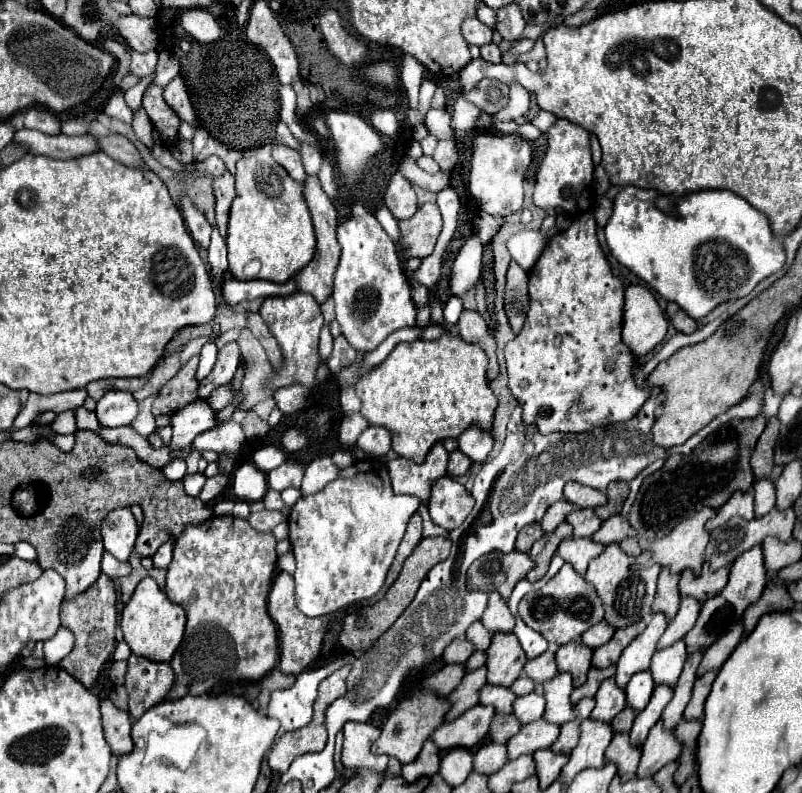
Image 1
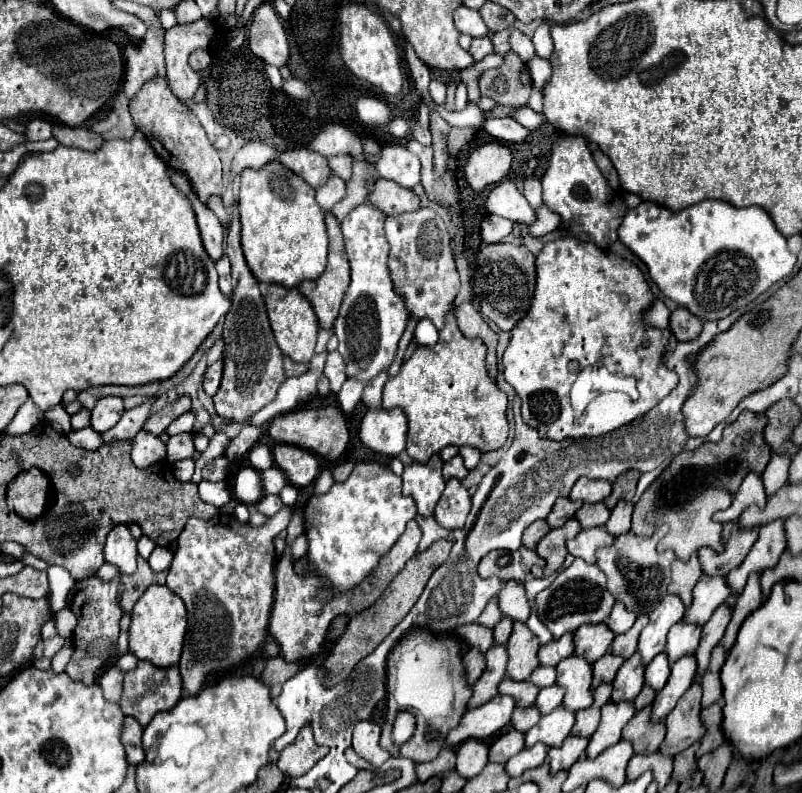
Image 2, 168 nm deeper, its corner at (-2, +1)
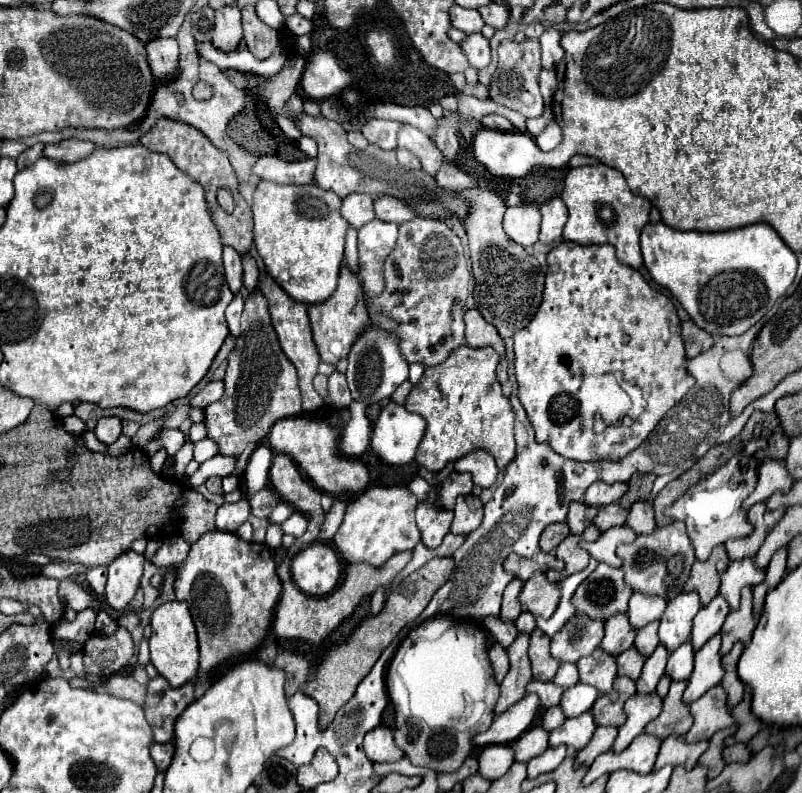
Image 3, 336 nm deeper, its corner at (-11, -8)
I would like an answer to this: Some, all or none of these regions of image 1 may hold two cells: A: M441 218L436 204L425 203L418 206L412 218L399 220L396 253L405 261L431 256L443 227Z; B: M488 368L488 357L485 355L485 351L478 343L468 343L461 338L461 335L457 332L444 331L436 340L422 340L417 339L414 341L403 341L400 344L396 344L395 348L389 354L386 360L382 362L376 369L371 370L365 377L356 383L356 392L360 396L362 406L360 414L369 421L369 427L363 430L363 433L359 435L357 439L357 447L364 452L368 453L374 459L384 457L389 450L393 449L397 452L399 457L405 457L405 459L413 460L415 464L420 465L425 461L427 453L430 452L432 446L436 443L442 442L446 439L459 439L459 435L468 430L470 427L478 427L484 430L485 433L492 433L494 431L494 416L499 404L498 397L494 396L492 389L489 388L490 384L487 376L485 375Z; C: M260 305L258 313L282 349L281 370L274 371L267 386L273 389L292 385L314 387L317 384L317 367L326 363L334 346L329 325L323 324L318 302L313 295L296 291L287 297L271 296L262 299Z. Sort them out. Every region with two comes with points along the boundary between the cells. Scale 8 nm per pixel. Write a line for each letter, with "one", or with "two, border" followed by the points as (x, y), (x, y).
A: one
B: two, border (370, 425), (381, 424), (388, 429), (392, 448)
C: two, border (323, 324), (317, 346), (320, 364)

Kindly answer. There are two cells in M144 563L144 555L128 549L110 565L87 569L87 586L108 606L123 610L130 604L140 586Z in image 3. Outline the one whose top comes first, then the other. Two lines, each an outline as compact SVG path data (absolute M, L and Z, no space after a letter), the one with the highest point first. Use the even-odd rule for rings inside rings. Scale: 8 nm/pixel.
M131 549L107 565L107 581L102 600L116 609L123 610L130 604L140 586L145 556Z
M95 566L95 568L87 569L85 577L87 578L87 586L94 591L96 597L103 597L107 581L107 566Z

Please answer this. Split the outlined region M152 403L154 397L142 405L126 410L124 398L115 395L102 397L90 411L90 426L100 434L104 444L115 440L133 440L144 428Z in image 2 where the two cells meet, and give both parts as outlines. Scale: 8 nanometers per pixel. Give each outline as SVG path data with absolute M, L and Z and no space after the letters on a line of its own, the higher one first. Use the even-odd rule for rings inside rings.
M115 395L102 397L90 411L90 426L98 434L107 432L117 425L125 411L124 398Z
M154 397L149 401L126 410L117 425L100 434L104 444L109 444L115 440L133 440L133 437L144 428L144 423L150 416L150 407L154 403Z

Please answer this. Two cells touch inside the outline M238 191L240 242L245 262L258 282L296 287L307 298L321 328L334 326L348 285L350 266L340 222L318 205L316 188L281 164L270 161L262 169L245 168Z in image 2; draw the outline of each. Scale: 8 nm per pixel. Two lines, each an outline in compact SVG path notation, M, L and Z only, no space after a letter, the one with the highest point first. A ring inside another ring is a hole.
M270 161L262 169L245 168L238 177L241 179L241 193L238 191L238 216L240 216L240 242L245 262L258 282L297 287L303 281L318 279L327 266L328 236L324 221L324 209L315 200L316 188L308 185L281 164Z
M324 211L324 221L326 234L328 236L327 266L318 279L303 281L296 289L310 301L311 305L313 305L315 315L319 320L319 326L321 328L331 328L334 326L335 318L337 318L339 314L341 302L350 284L350 266L344 247L340 222L330 211Z

